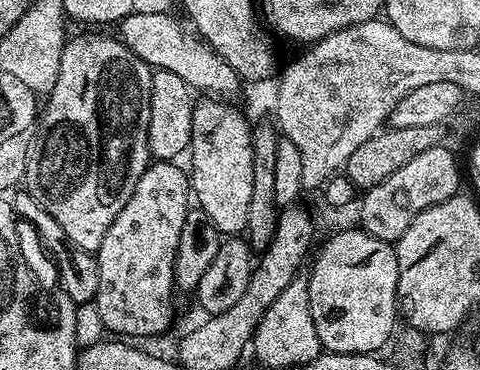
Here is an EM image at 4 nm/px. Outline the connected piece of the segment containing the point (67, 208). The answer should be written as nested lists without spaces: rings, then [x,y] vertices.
[[[101,31],[90,33],[93,33],[90,37],[77,37],[74,41],[73,38],[66,40],[65,49],[62,51],[62,61],[59,63],[58,78],[55,79],[54,89],[48,100],[44,102],[37,127],[37,136],[31,146],[29,159],[25,163],[23,185],[33,196],[35,203],[39,203],[39,207],[43,207],[43,211],[47,211],[47,215],[52,215],[55,223],[59,223],[59,227],[63,227],[65,237],[71,239],[71,243],[75,243],[75,247],[83,247],[83,251],[96,255],[103,243],[103,235],[107,235],[107,227],[111,227],[111,223],[115,223],[119,211],[123,211],[123,207],[127,207],[127,199],[131,199],[135,185],[139,183],[143,171],[147,171],[147,167],[151,163],[147,147],[147,123],[151,119],[151,79],[154,70],[147,63],[143,63],[143,59],[139,59],[139,55],[135,55],[135,51],[128,49],[120,36],[104,37],[101,34],[104,32]]]

